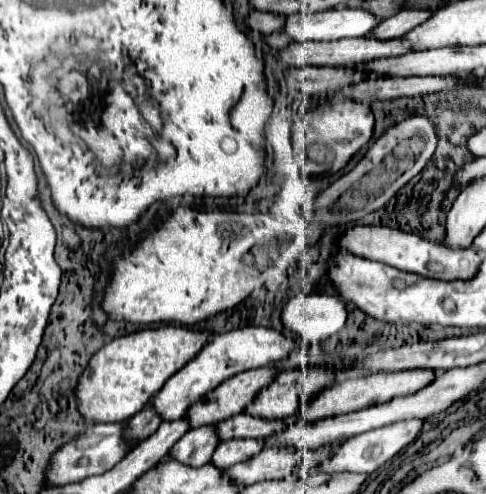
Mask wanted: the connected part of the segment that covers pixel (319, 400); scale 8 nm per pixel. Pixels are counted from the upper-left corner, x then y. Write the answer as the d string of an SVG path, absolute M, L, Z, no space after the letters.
M404 369L404 371L384 371L384 373L370 373L364 377L346 377L338 383L334 383L332 387L320 391L312 403L304 403L300 409L300 417L308 423L314 423L318 419L326 419L326 417L334 417L340 413L352 413L352 411L360 411L384 401L390 401L392 397L400 397L400 395L412 395L420 389L424 389L426 385L430 385L436 379L436 371L434 369Z

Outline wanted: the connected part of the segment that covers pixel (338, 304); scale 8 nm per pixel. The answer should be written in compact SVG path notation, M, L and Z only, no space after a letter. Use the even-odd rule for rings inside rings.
M330 293L298 295L286 303L282 323L298 333L304 345L324 343L344 327L346 303Z

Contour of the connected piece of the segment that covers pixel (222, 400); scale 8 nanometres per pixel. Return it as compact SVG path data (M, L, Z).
M258 367L258 369L250 369L250 371L242 371L240 375L230 377L228 381L224 381L222 385L218 385L212 393L208 393L206 397L202 397L196 405L192 405L192 409L188 409L188 419L190 419L190 427L200 427L200 425L216 425L218 421L226 421L228 417L234 417L242 411L246 411L246 407L256 399L256 395L270 385L270 381L274 381L274 377L280 371L276 367Z

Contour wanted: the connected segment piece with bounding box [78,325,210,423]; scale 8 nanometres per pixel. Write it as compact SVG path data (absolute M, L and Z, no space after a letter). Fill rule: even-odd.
M162 325L112 339L92 357L78 381L78 405L82 415L98 423L130 419L162 389L166 379L202 351L208 337L210 331L194 331L186 325Z

